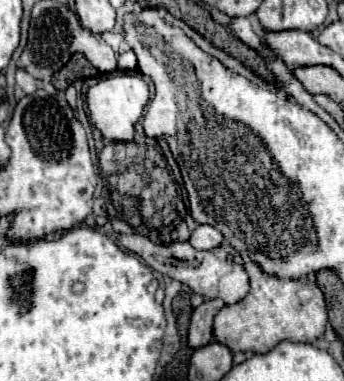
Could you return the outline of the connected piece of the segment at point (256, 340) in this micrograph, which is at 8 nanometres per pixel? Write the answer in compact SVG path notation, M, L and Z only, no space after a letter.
M246 261L244 269L250 275L248 295L234 305L222 307L214 317L214 337L220 343L224 343L230 351L268 353L280 341L314 343L324 335L328 313L324 293L316 283L312 283L312 293L306 293L304 289L308 287L308 283L300 279L282 279L268 275L254 261Z

